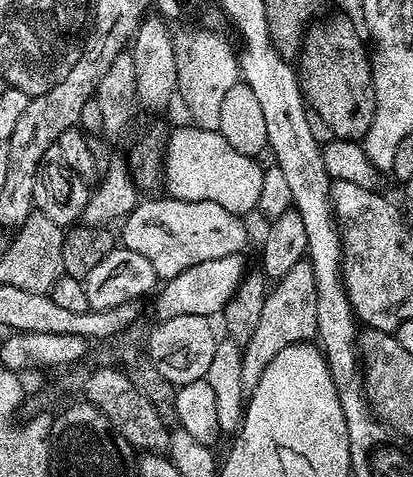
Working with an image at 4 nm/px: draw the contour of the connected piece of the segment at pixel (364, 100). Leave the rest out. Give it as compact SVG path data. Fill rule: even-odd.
M329 17L322 25L314 24L301 44L296 70L306 106L331 127L334 138L356 142L364 139L375 115L375 87L371 59L361 50L356 27L345 17Z

